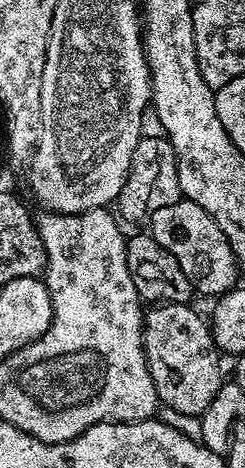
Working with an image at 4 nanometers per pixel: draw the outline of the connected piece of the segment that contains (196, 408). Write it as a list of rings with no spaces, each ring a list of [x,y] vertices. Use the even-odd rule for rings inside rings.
[[[184,302],[154,304],[145,311],[144,352],[152,384],[156,384],[158,401],[176,412],[201,415],[212,404],[212,396],[220,392],[224,381],[218,345],[210,331],[210,323]],[[219,358],[219,359],[218,359]]]

